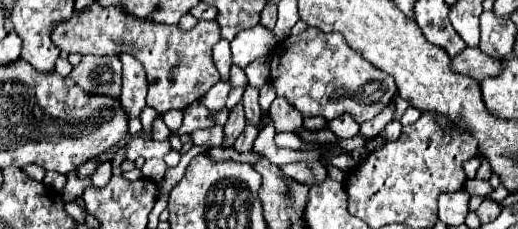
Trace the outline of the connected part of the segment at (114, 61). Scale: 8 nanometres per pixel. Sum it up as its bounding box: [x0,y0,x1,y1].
[70,56,122,96]

